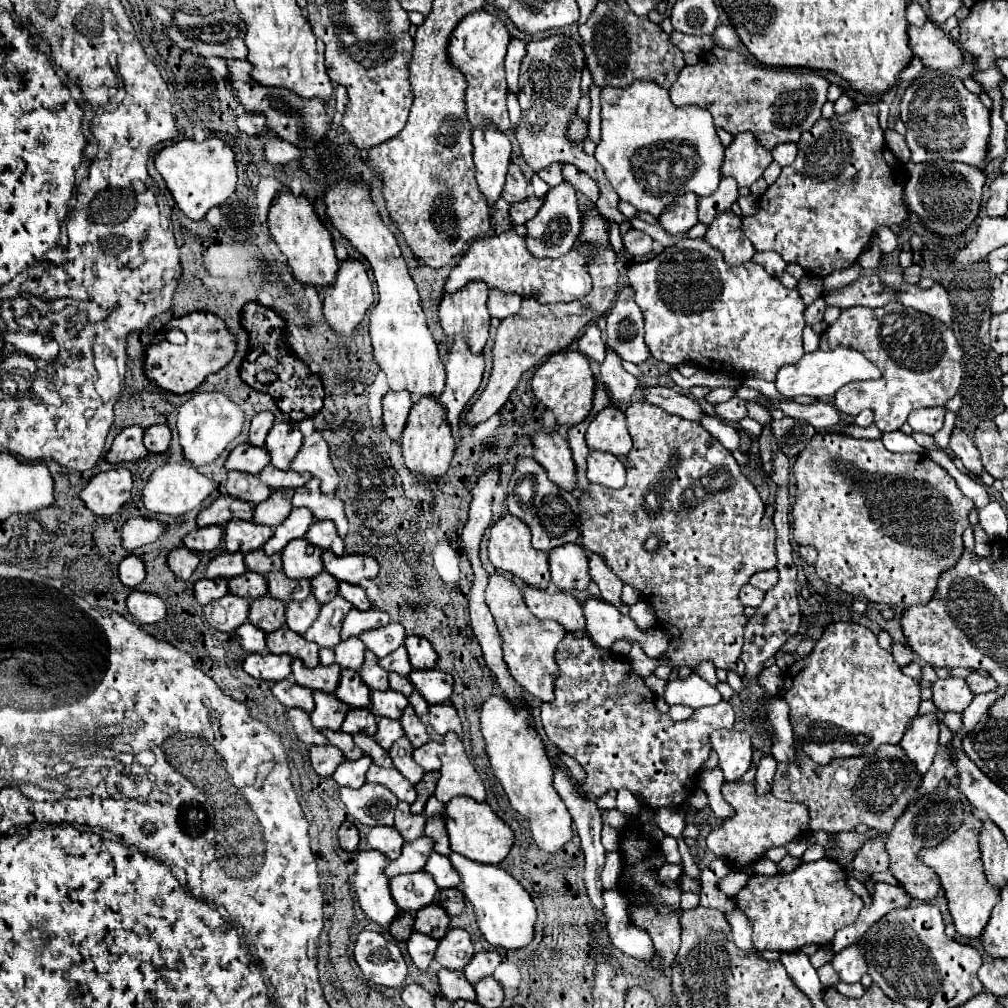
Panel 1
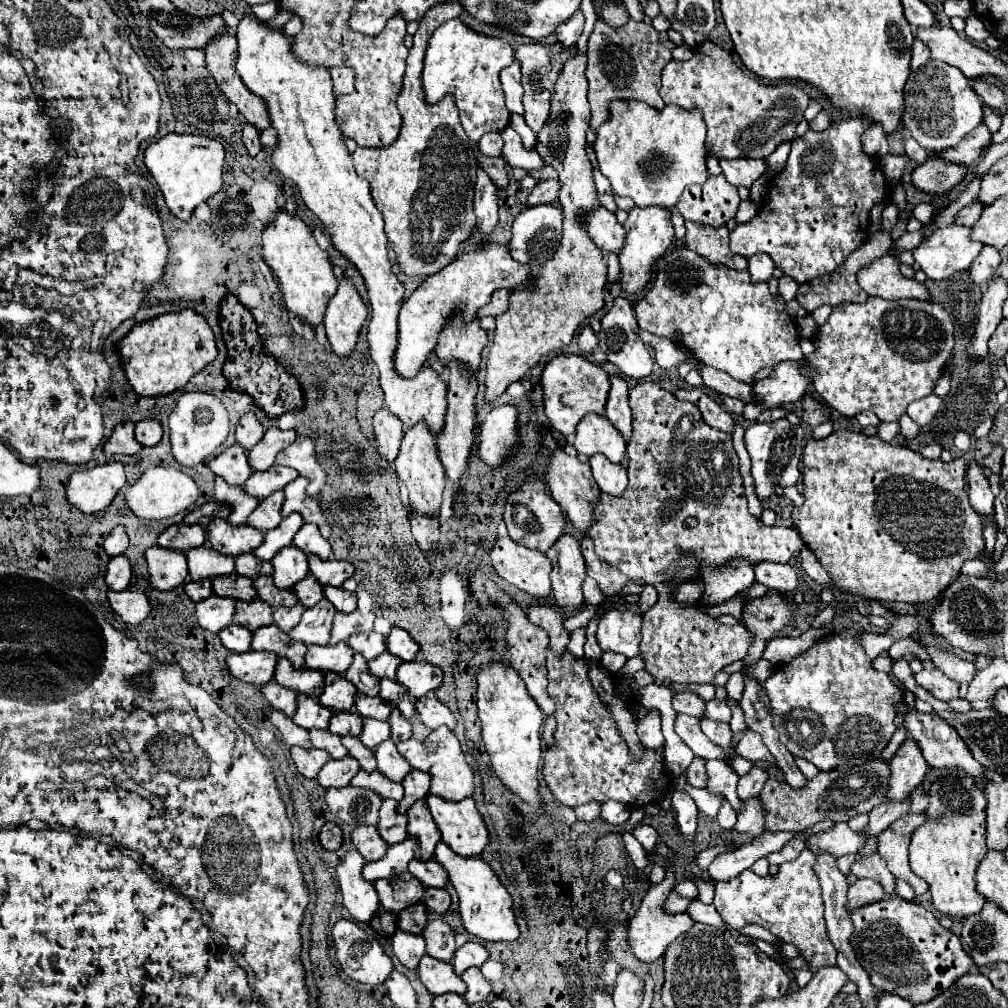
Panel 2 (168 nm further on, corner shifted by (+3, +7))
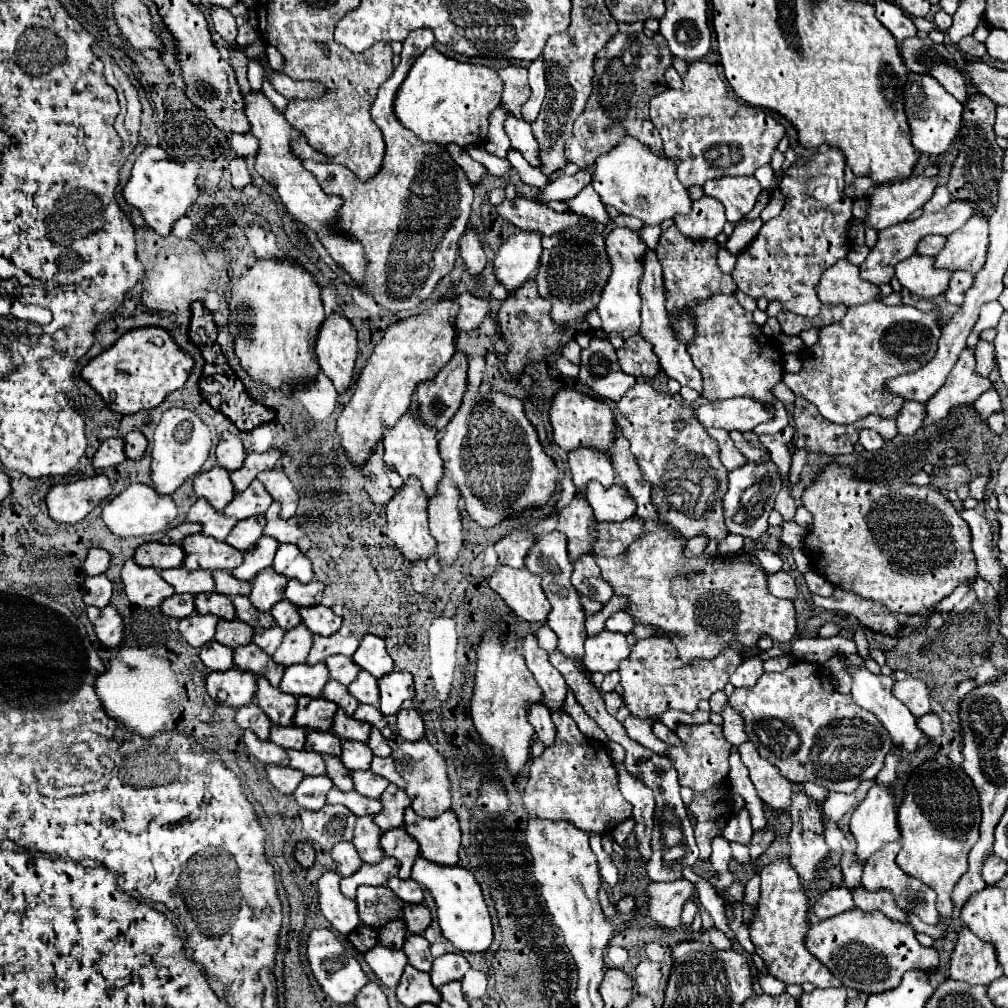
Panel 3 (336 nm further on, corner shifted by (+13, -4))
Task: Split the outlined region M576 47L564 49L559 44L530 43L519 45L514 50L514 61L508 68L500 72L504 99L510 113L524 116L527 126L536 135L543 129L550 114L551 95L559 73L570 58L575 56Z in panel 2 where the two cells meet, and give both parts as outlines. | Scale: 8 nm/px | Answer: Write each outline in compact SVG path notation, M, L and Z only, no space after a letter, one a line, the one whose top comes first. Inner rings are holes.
M530 43L519 45L514 50L514 59L518 60L521 72L521 85L524 88L523 105L525 109L524 120L536 135L543 129L550 114L551 95L559 73L570 58L575 56L576 47L564 49L559 44Z
M514 59L511 66L500 72L501 85L503 87L504 99L510 113L524 116L523 105L524 88L521 85L521 72L518 60Z

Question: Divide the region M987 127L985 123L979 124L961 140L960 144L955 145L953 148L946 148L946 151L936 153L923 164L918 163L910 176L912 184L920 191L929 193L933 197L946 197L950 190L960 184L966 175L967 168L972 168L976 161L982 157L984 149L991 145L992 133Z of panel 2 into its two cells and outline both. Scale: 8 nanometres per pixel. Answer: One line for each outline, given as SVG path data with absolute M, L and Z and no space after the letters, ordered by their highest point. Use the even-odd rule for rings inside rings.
M985 123L979 124L961 140L960 144L936 153L936 156L943 161L972 168L982 157L984 149L992 143L992 133L987 127Z
M933 155L926 162L919 164L910 176L912 184L925 193L938 197L946 197L950 190L966 175L966 166L941 160Z

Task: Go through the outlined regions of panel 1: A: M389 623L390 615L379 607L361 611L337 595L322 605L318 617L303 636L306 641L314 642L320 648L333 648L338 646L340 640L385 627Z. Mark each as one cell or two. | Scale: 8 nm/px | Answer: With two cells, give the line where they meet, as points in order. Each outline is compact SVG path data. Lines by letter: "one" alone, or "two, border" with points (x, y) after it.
A: two, border (353, 608), (342, 619), (340, 628), (341, 639)

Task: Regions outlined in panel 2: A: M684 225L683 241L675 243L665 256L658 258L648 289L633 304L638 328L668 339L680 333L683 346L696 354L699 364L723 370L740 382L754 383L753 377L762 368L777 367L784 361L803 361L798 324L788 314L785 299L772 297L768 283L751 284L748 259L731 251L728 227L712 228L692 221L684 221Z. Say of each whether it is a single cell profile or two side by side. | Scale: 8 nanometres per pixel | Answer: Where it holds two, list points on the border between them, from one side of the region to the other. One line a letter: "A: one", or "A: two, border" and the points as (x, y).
A: two, border (679, 243), (702, 255), (714, 265), (726, 265), (737, 271), (747, 270)

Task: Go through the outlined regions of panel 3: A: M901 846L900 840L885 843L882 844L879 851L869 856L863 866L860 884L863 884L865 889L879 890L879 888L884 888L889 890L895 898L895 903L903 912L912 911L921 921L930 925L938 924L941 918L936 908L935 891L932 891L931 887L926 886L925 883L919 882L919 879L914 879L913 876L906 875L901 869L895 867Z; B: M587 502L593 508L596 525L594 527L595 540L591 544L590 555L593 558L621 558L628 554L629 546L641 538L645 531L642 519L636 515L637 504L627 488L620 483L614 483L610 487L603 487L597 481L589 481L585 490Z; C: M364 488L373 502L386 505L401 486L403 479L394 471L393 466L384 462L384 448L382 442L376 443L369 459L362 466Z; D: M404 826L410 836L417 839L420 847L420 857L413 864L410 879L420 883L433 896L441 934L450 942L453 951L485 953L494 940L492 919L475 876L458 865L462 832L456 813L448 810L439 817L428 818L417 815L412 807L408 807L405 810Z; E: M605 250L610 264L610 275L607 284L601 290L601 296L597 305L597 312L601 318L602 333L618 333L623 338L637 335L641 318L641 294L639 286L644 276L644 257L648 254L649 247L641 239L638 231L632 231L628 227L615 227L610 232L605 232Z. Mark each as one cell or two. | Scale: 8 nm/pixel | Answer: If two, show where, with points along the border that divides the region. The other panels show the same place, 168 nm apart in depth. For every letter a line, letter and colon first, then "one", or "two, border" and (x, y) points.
A: one
B: two, border (635, 514), (631, 514), (620, 521), (596, 520)
C: one
D: two, border (420, 856), (440, 864), (457, 865)
E: one

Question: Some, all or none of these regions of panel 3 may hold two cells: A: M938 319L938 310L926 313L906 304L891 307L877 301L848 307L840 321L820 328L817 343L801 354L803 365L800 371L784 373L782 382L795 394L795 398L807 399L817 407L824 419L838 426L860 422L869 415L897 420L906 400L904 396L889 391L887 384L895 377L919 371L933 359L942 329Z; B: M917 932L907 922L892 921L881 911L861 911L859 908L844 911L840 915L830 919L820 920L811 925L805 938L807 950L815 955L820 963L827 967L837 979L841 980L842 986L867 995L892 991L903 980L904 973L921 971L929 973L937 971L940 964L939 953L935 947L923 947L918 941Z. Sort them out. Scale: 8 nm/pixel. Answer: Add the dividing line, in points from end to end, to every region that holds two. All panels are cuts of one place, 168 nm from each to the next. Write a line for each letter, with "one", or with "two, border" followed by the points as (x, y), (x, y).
A: one
B: one

